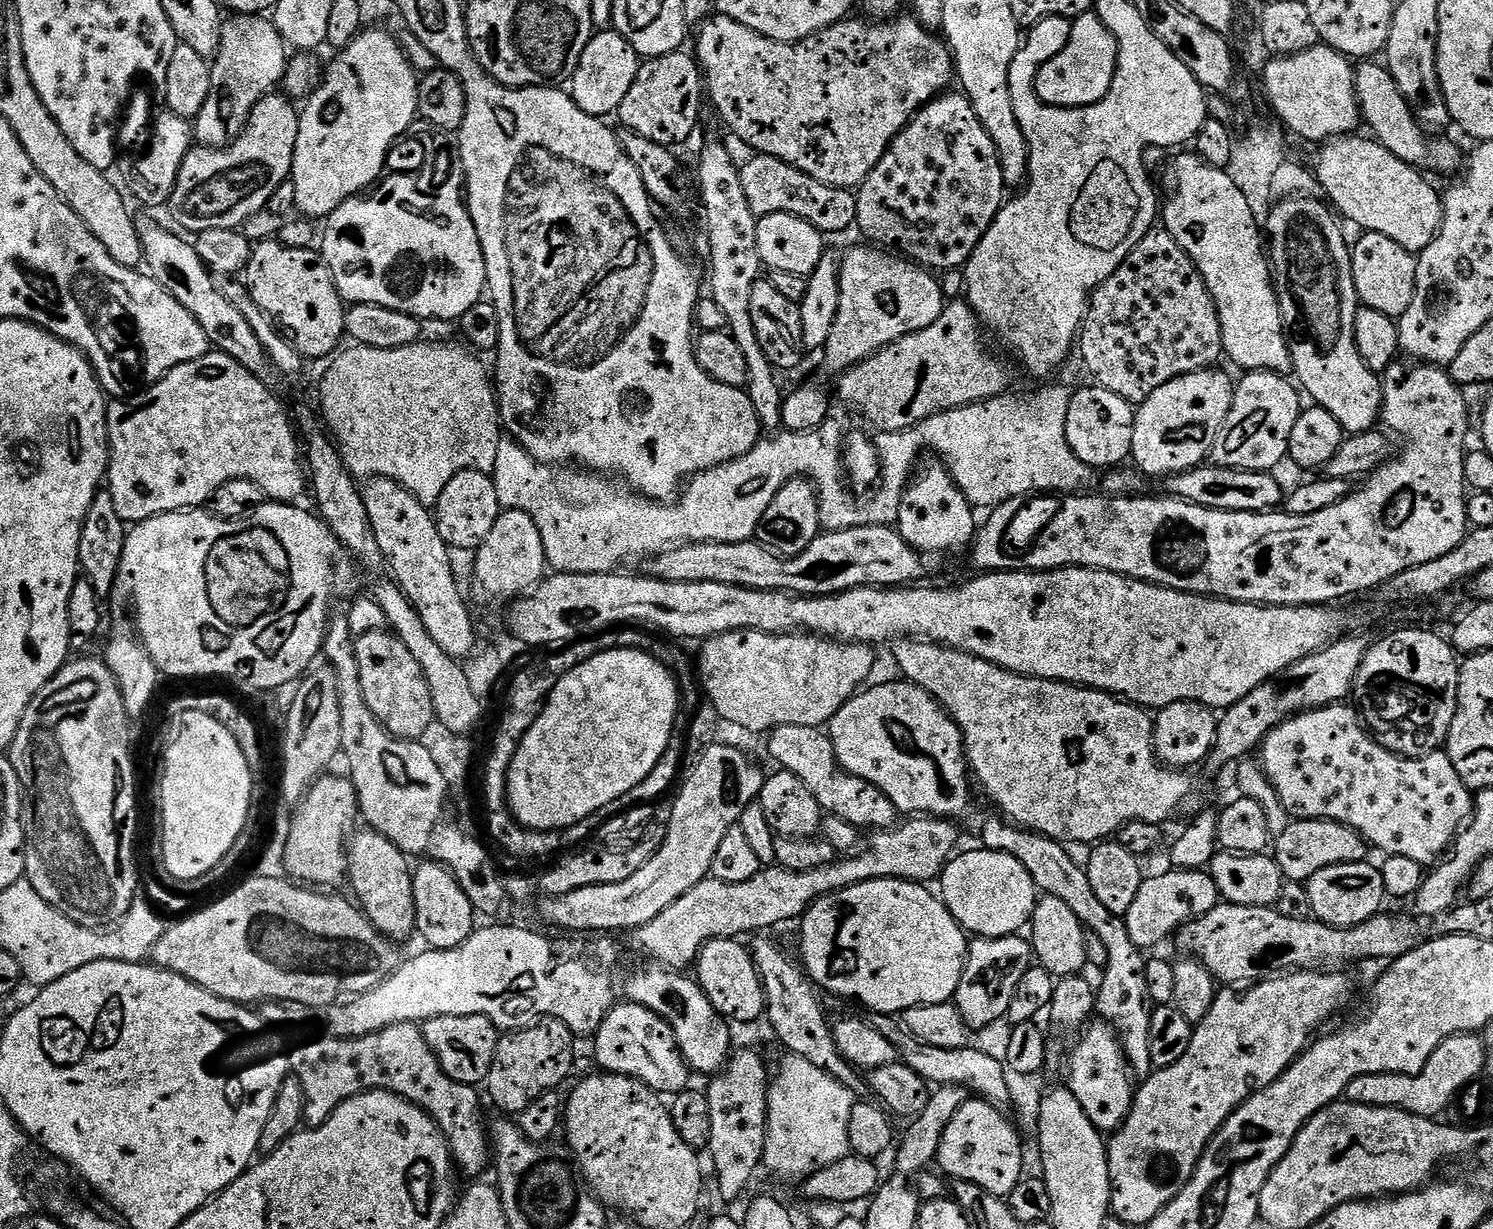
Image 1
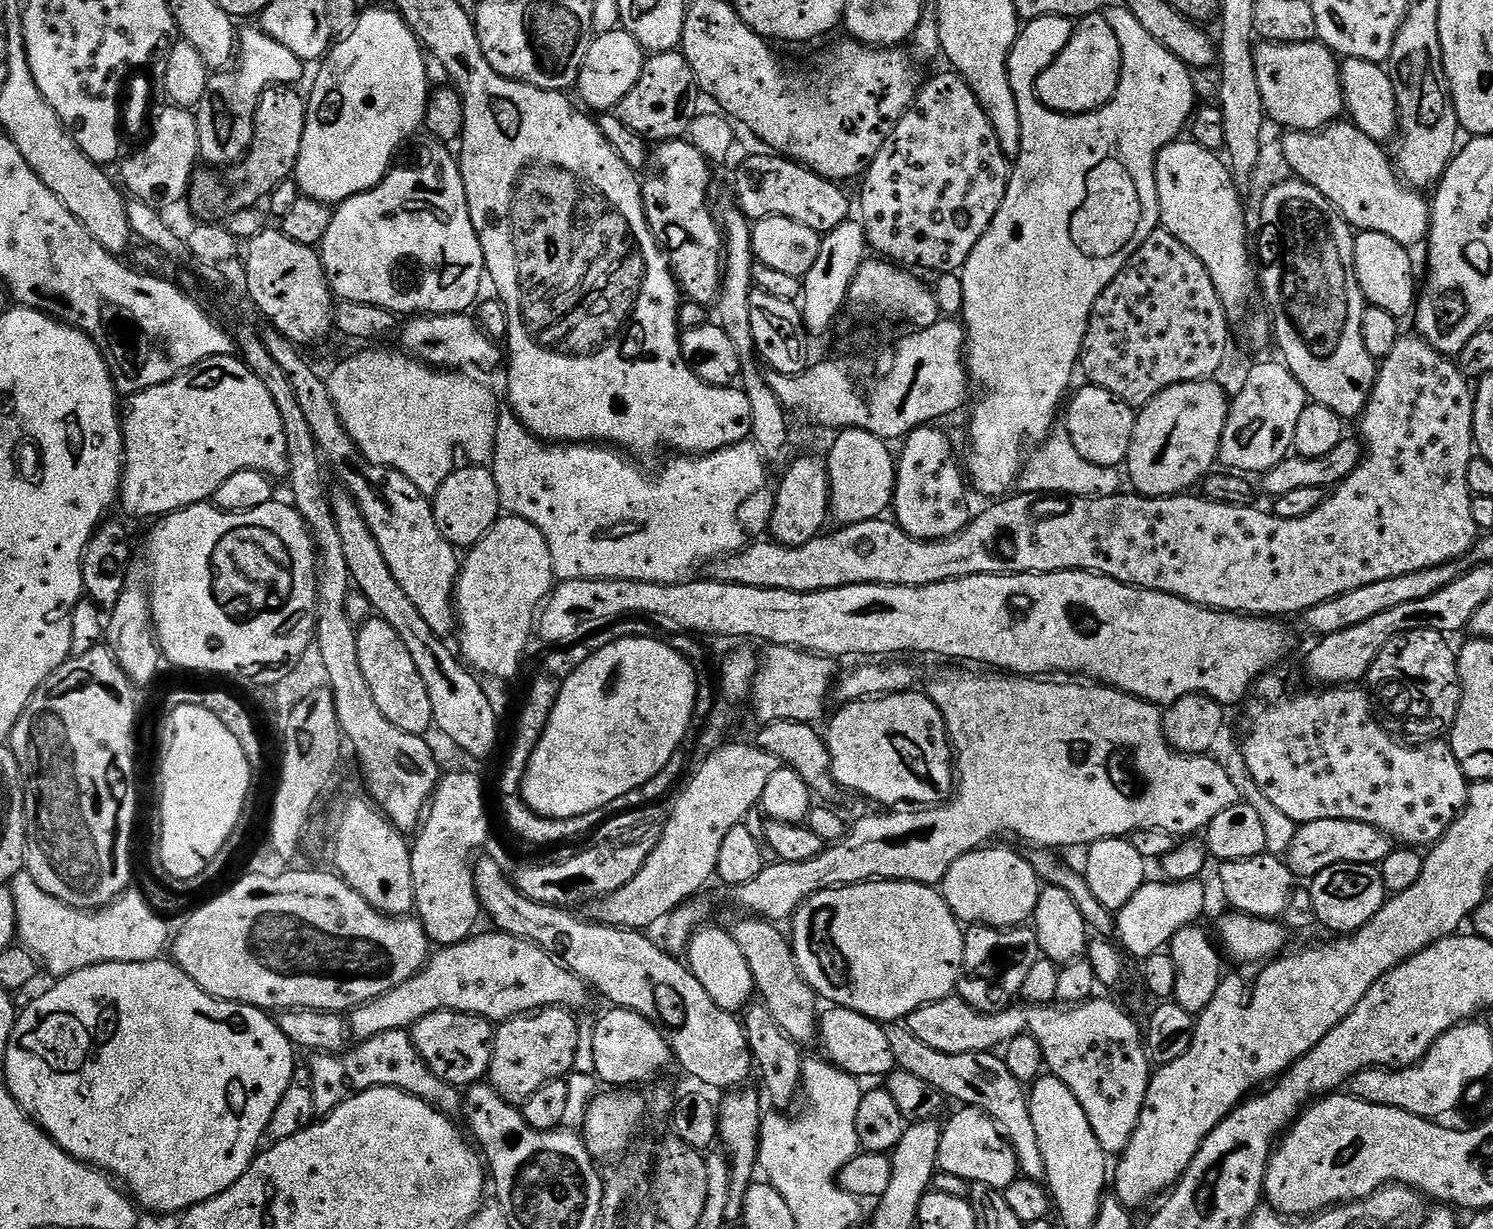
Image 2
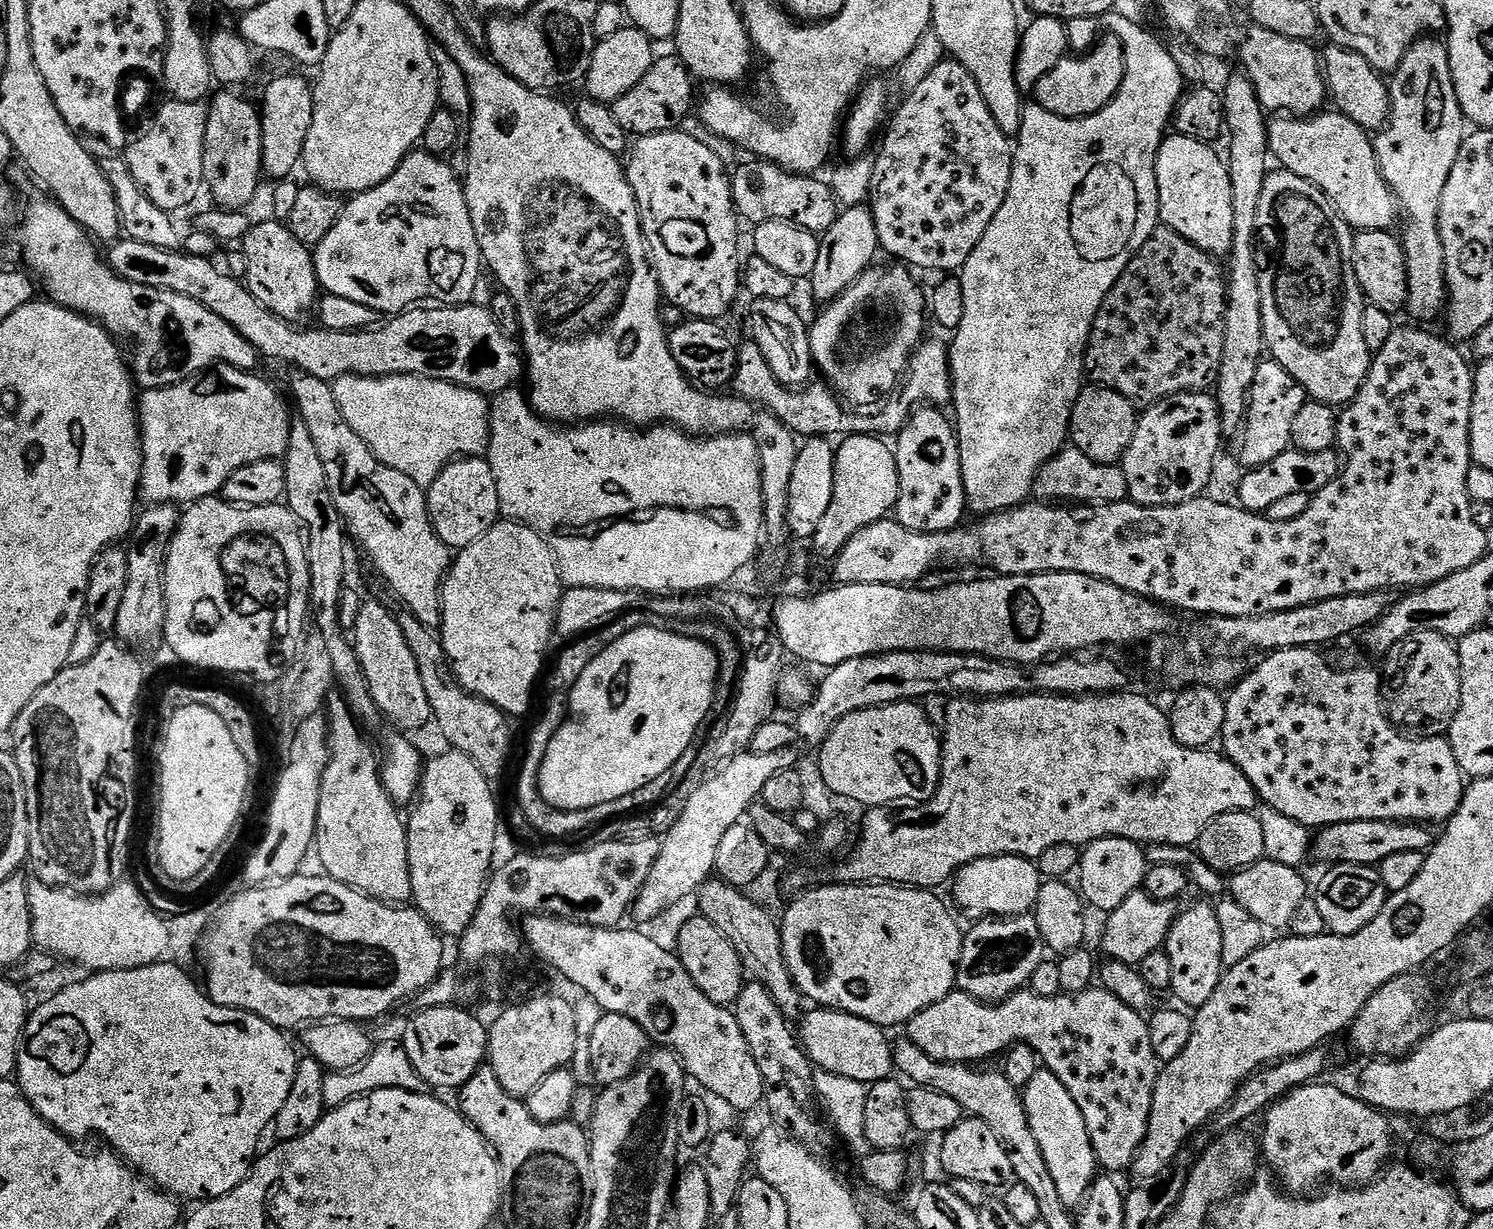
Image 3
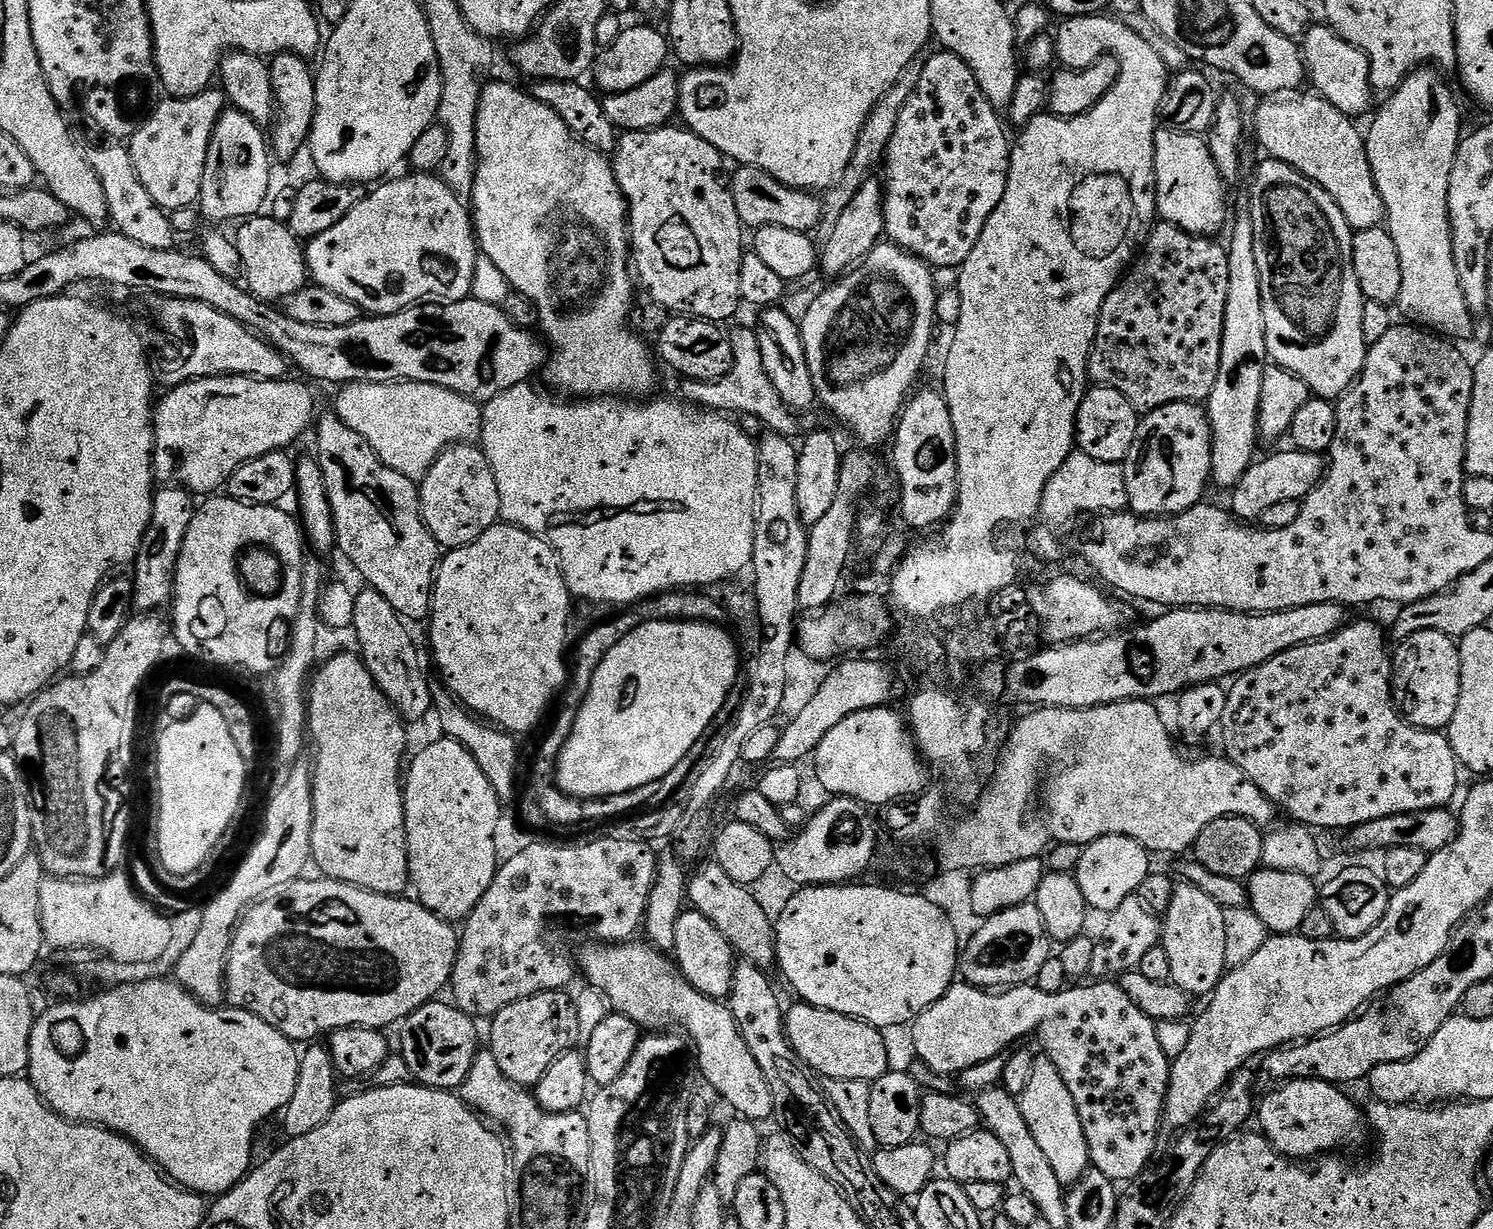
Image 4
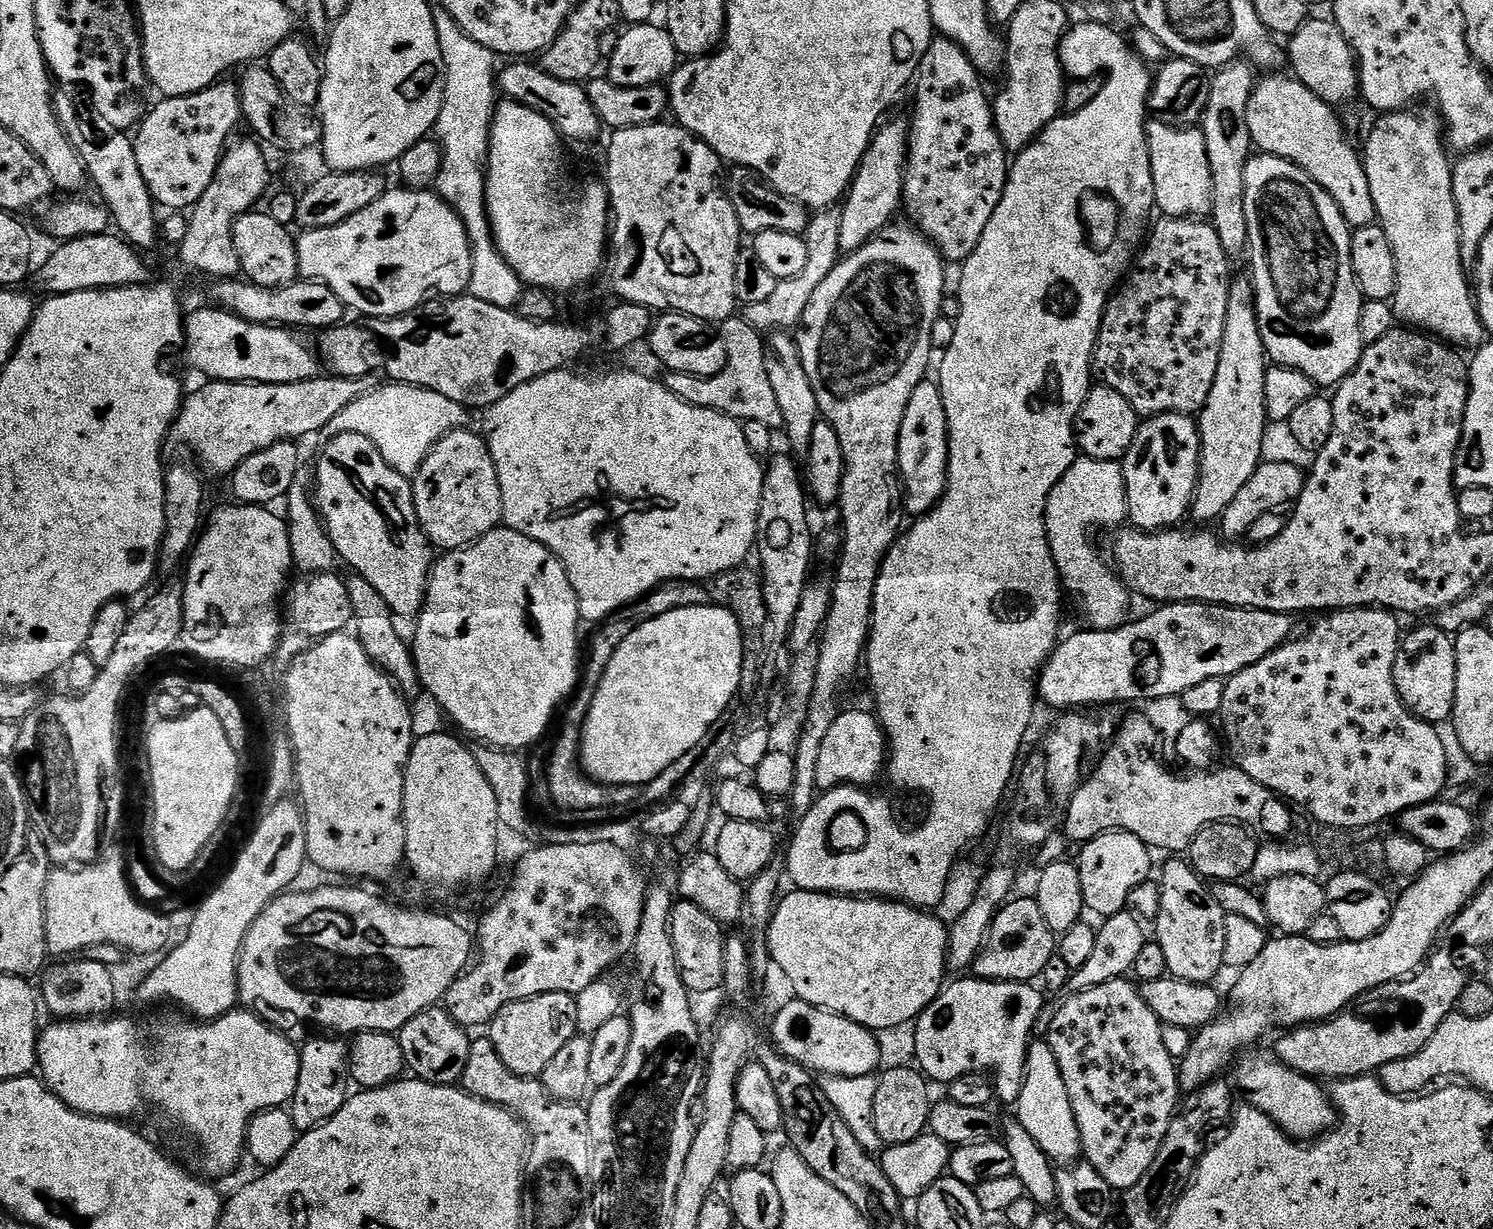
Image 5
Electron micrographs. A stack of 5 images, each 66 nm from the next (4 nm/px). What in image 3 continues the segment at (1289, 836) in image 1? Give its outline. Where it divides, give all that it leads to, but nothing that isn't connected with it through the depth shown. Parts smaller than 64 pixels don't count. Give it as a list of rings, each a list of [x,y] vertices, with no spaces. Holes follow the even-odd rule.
[[[1355,820],[1332,824],[1319,829],[1312,841],[1311,851],[1324,863],[1334,864],[1367,864],[1378,866],[1390,854],[1403,854],[1405,850],[1427,853],[1434,843],[1434,832],[1424,822],[1401,822],[1399,820]]]

